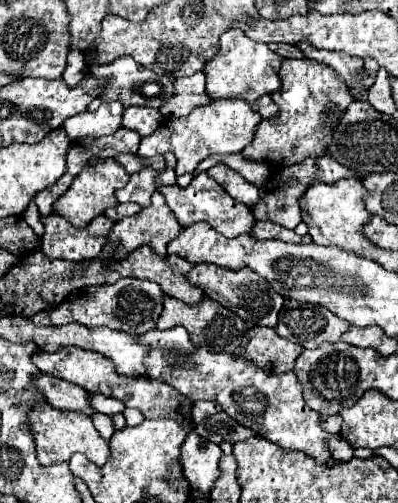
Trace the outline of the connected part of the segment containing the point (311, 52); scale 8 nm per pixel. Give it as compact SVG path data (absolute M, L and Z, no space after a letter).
M297 42L295 46L297 46L297 48L299 48L307 58L317 60L317 62L323 62L323 64L335 68L337 74L339 74L341 78L345 78L345 84L349 86L351 94L353 94L355 98L361 96L361 90L359 90L359 78L353 76L353 74L357 74L357 68L363 66L363 60L361 60L361 58L353 58L353 56L343 54L343 52L317 50L317 48L311 46L309 42Z

